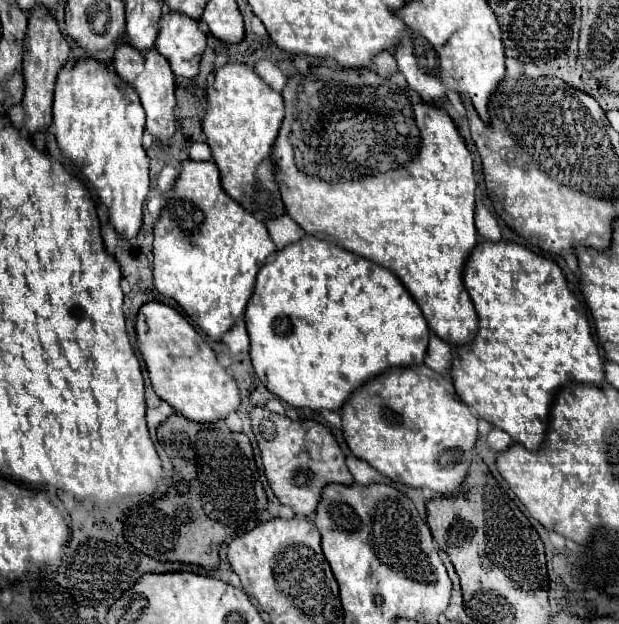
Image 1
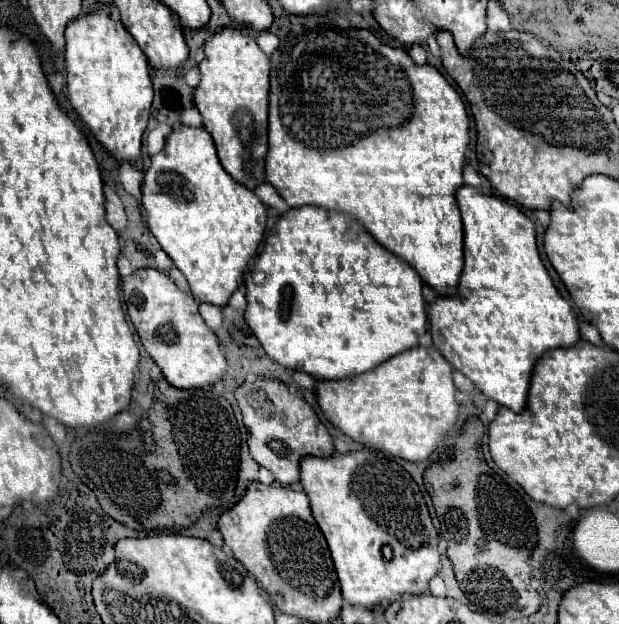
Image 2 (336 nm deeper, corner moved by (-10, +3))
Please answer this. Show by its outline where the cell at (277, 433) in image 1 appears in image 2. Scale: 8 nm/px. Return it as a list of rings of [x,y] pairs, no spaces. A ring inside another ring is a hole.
[[[277,380],[245,382],[235,390],[235,398],[243,412],[243,424],[249,432],[247,444],[253,460],[259,466],[271,470],[275,482],[281,486],[299,482],[299,464],[305,456],[329,458],[335,454],[333,438],[321,424],[315,410],[299,396],[293,396],[285,384]]]

